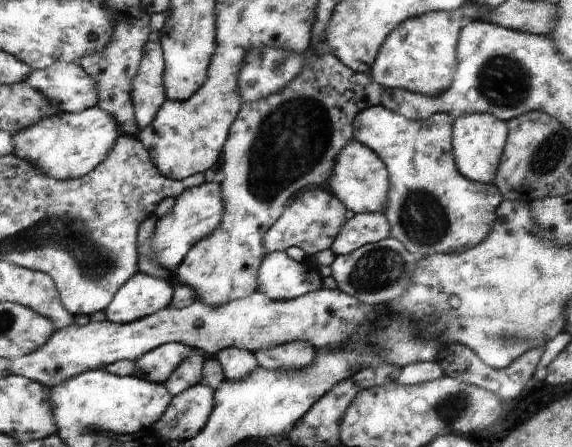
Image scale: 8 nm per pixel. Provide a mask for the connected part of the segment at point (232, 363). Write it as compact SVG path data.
M224 348L214 357L221 364L227 380L245 380L258 367L255 355L240 348Z

